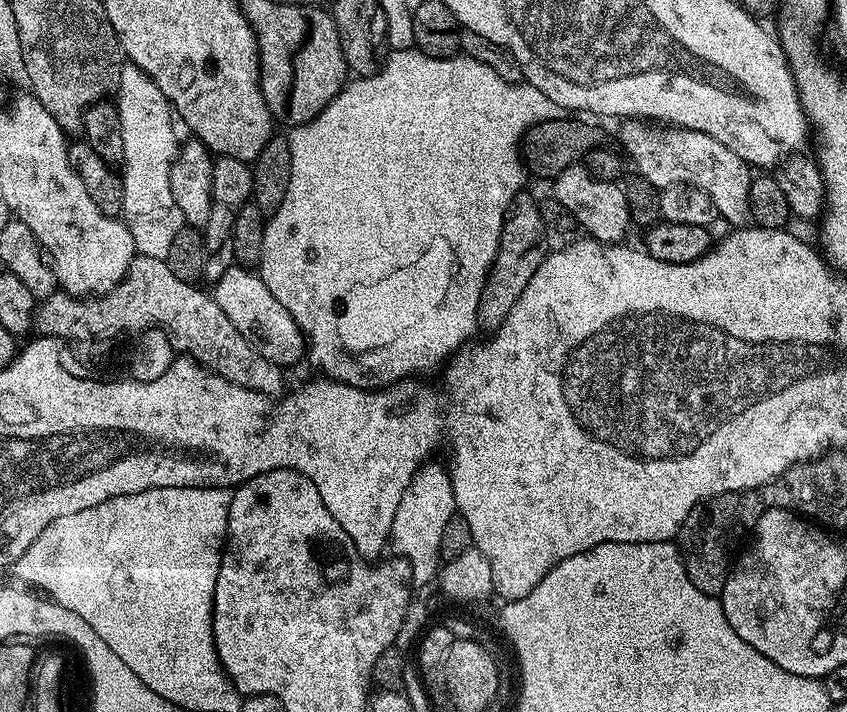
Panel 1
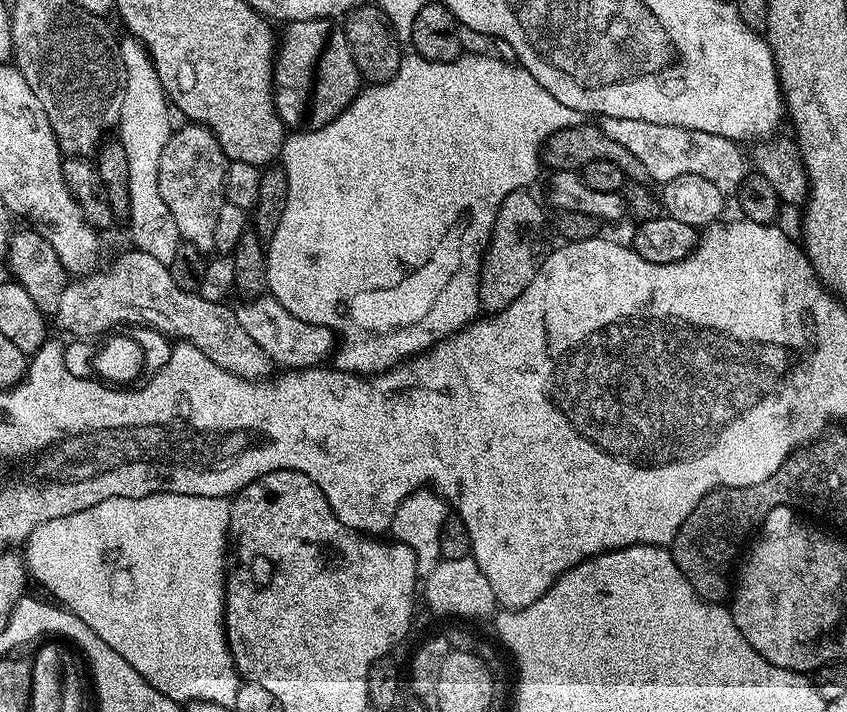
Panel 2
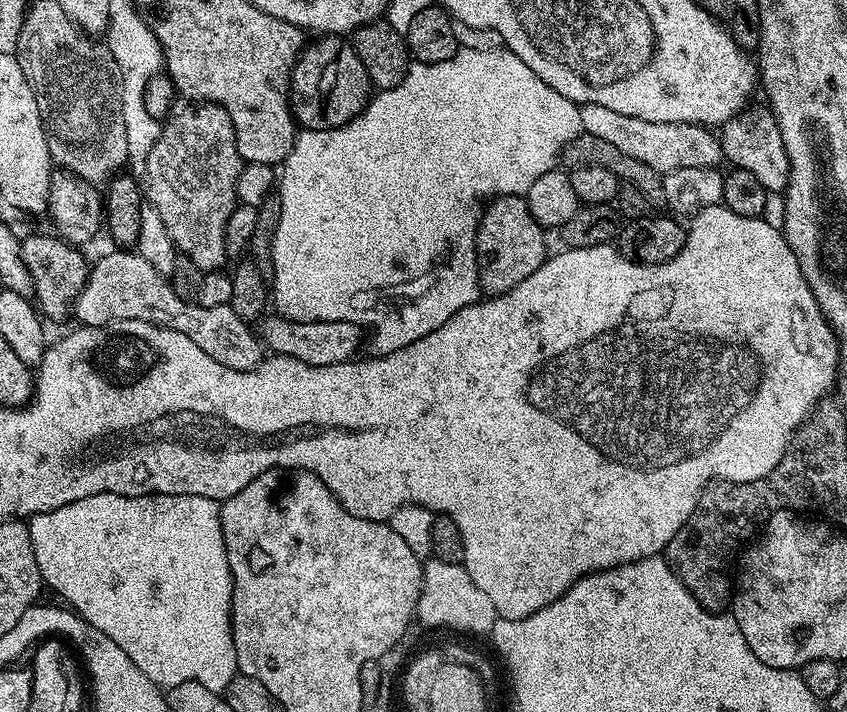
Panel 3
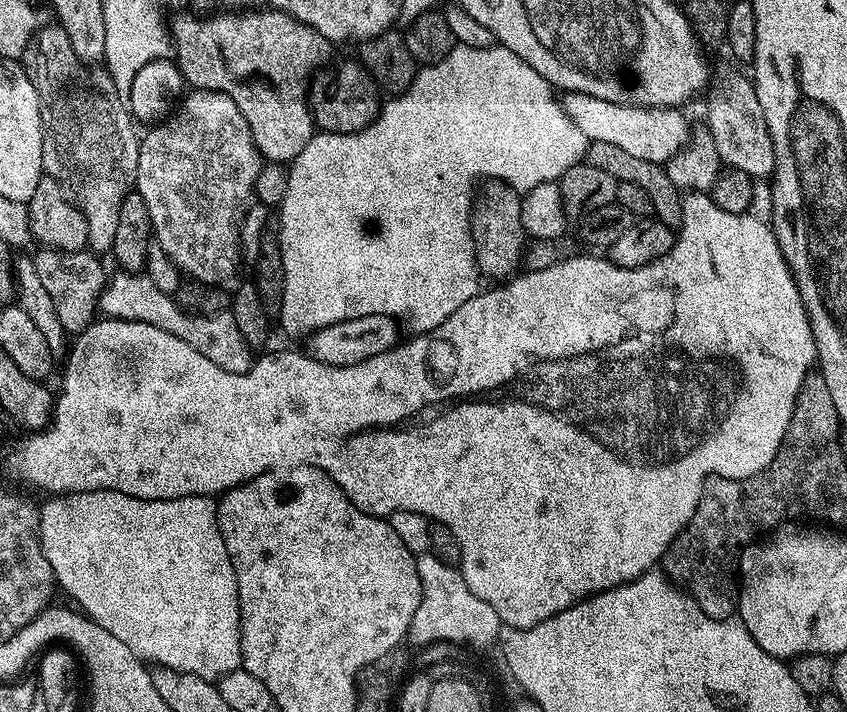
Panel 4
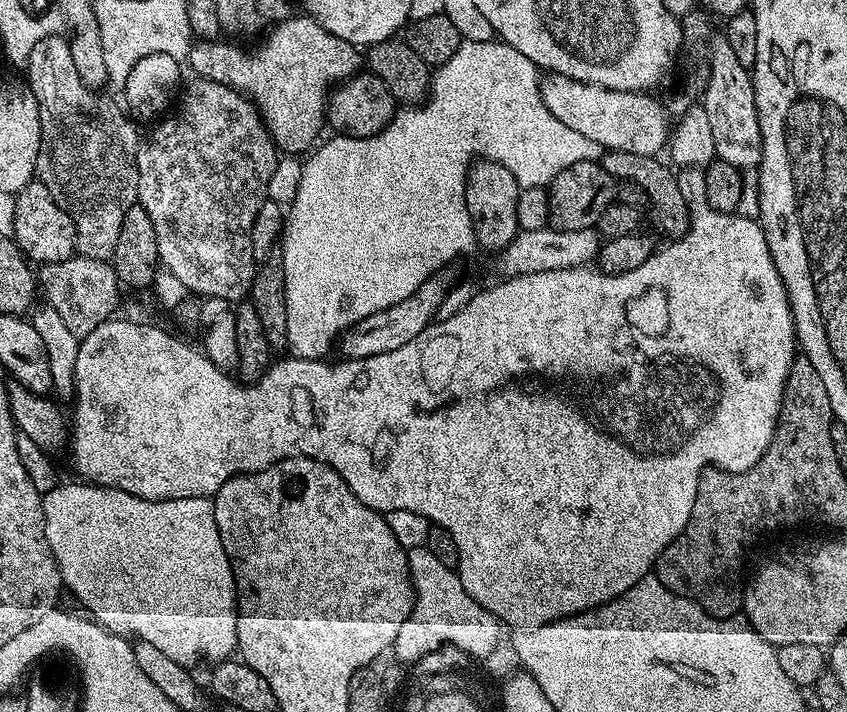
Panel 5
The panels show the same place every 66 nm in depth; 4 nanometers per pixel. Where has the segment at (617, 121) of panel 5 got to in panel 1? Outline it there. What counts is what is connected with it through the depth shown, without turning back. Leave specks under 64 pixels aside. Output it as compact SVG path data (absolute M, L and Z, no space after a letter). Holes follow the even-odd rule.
M628 118L621 124L624 125L620 128L621 145L619 144L619 147L623 149L626 156L626 151L628 151L627 159L629 161L632 159L636 163L635 171L646 181L652 183L657 190L669 188L671 184L690 184L693 188L702 189L712 199L715 211L719 215L721 212L732 223L732 226L744 226L749 223L748 195L753 173L750 171L749 165L745 164L742 158L738 158L738 154L734 154L734 150L726 150L726 146L722 146L722 142L718 142L718 138L710 138L710 134L695 132L689 128L651 126L639 118Z

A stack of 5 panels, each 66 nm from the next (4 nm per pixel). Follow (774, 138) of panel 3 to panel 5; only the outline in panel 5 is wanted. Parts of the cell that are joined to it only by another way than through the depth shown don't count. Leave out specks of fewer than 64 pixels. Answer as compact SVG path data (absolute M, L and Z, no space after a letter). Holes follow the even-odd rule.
M716 34L710 40L708 62L709 80L704 87L702 103L706 110L706 118L710 118L716 155L719 159L733 164L735 168L741 170L755 169L760 163L760 155L762 154L762 134L758 126L758 110L754 102L751 71L746 66L742 66L742 62L738 62L734 49L730 47L730 42L726 42L726 38L722 34Z

